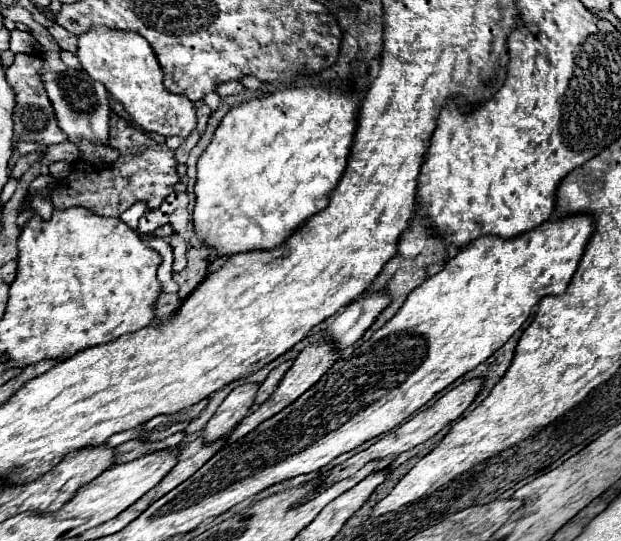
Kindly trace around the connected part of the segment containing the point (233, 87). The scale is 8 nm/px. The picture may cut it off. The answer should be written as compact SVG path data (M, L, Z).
M230 81L230 83L222 85L220 89L216 89L216 93L222 95L222 97L226 97L226 95L238 95L238 93L242 93L244 89L246 89L246 87L244 87L242 83L238 83L238 81Z

